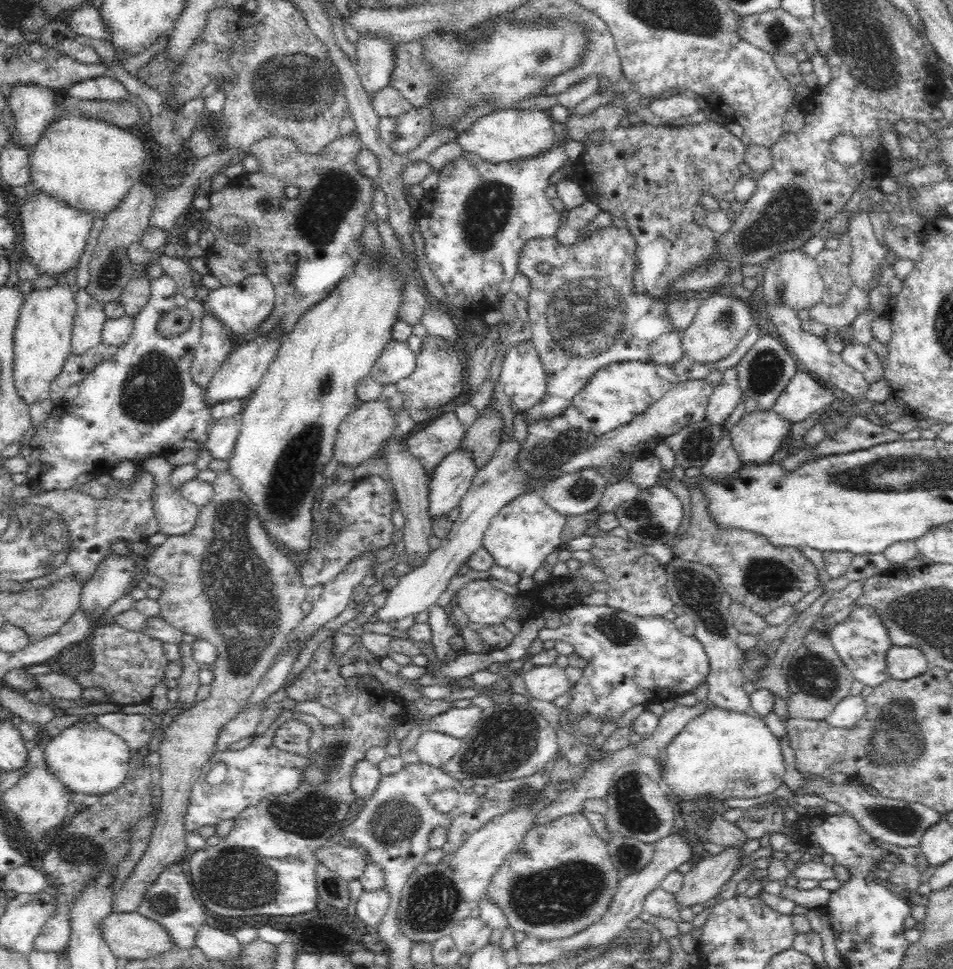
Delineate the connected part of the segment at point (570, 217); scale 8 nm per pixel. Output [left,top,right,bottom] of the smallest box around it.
[556,200,601,245]

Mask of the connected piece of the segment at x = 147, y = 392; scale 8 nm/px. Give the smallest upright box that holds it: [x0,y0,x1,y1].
[21,274,216,491]

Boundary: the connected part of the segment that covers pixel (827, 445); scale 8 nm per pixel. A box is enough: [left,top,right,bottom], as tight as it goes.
[811,415,909,457]

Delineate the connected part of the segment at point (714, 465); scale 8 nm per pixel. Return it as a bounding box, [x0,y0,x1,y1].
[701,421,742,482]

